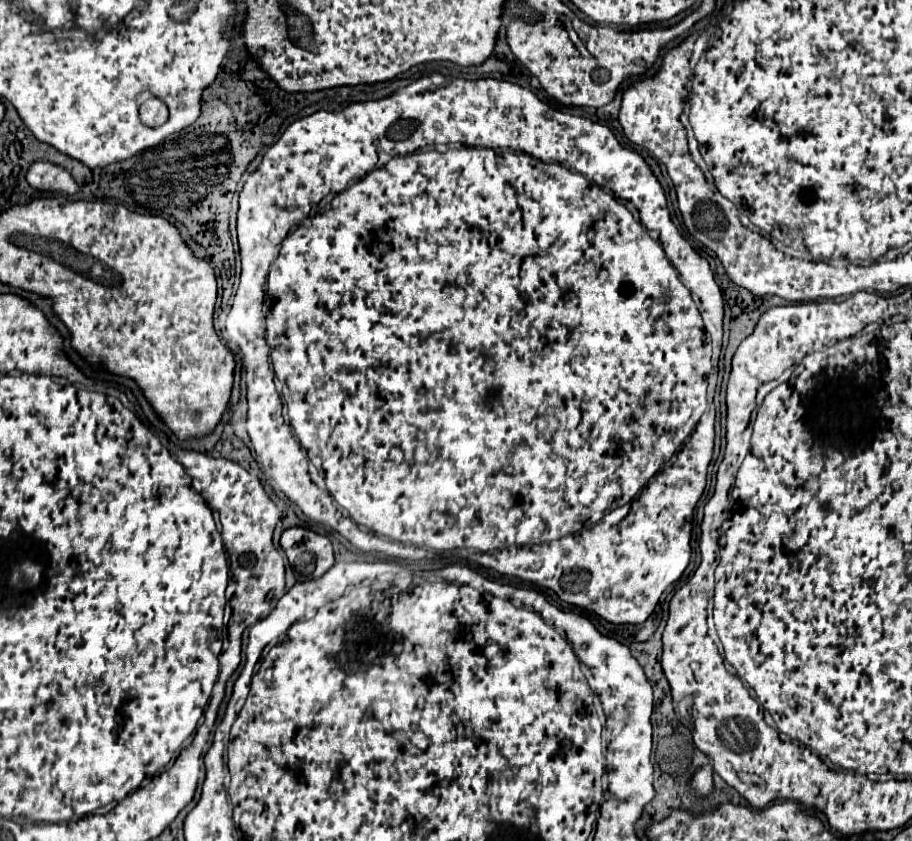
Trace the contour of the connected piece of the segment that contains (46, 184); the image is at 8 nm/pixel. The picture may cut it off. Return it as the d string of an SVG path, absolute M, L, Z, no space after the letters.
M38 160L28 168L26 180L32 188L42 192L54 192L54 194L60 192L66 196L74 196L78 192L78 186L68 170L44 160Z

